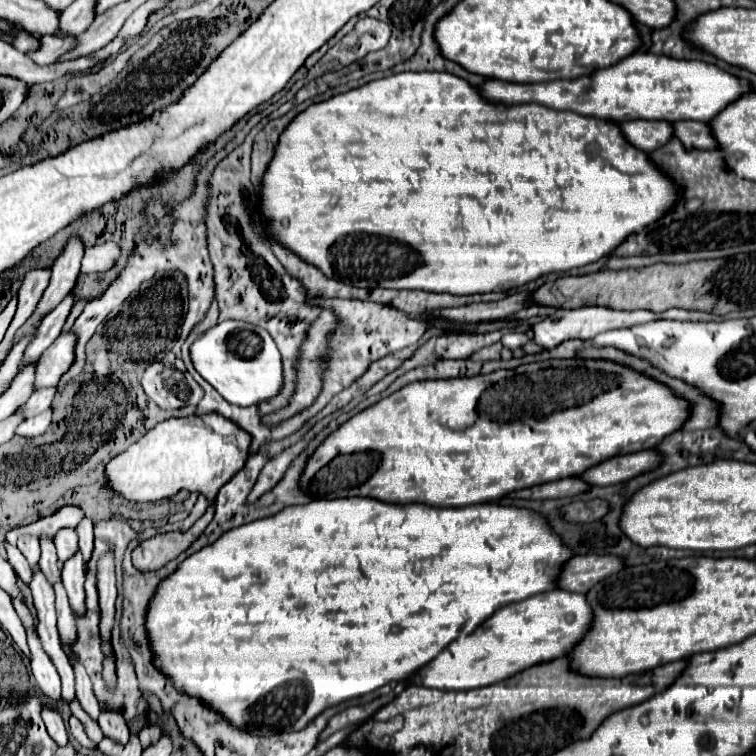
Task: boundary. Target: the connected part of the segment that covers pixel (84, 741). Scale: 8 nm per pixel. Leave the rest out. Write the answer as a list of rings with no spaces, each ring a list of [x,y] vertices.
[[[75,716],[69,718],[69,732],[71,732],[71,736],[73,736],[81,746],[85,746],[85,748],[95,748],[95,744],[85,736],[83,726],[81,726],[81,722],[79,722]]]

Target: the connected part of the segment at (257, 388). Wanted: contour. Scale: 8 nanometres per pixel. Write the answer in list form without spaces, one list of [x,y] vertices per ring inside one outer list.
[[[225,320],[209,328],[201,338],[197,338],[189,356],[193,368],[231,404],[251,406],[279,394],[283,384],[281,356],[279,350],[263,328],[241,320]]]

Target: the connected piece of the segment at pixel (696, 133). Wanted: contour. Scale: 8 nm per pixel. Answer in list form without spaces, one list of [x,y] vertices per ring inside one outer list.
[[[681,120],[671,122],[673,134],[685,144],[685,148],[701,148],[701,150],[713,150],[717,148],[717,142],[711,136],[711,130],[707,124],[697,120]]]

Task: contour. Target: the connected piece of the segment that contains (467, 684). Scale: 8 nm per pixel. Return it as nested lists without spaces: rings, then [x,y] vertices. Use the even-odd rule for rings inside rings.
[[[565,590],[541,592],[541,596],[529,596],[529,600],[499,608],[467,638],[461,636],[453,640],[437,658],[419,668],[409,682],[443,692],[491,686],[529,666],[569,654],[569,650],[583,638],[589,624],[591,608],[583,594]]]

